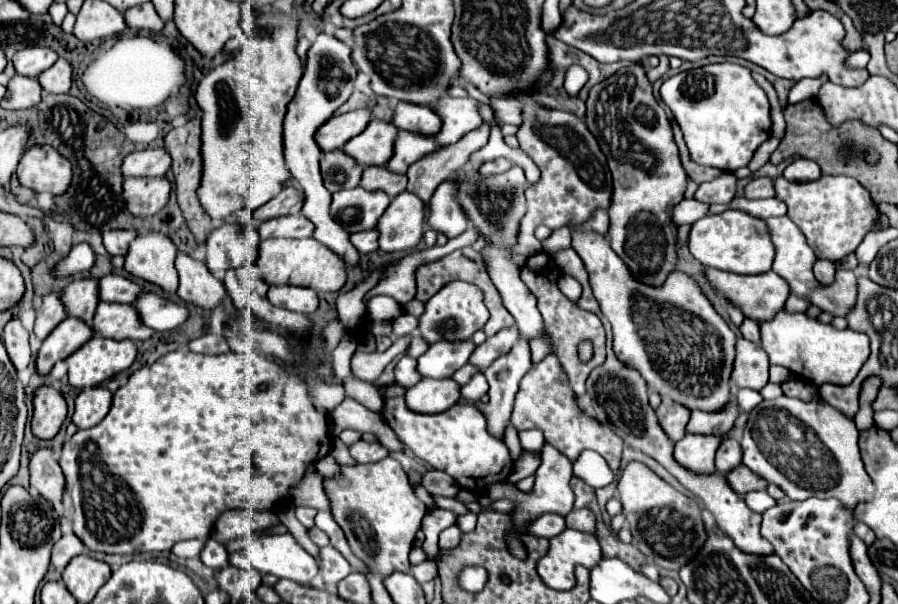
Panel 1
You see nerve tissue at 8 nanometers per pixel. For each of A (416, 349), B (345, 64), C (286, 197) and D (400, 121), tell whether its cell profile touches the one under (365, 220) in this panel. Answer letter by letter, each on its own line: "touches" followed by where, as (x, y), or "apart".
A: apart
B: touches (334, 219)
C: apart
D: apart

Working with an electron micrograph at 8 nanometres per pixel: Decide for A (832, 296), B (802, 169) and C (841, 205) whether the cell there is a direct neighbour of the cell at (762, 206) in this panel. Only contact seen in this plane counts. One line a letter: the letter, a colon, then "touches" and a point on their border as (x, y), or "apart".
A: touches (776, 216)
B: apart
C: touches (783, 203)

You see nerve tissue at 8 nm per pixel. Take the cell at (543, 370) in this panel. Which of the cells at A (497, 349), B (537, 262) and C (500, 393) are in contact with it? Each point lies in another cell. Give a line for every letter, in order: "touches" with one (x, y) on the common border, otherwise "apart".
A: apart
B: touches (561, 369)
C: touches (517, 392)

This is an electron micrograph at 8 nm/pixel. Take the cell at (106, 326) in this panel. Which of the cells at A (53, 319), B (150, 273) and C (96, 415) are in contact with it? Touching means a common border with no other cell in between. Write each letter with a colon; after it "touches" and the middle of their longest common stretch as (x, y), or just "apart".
A: apart
B: apart
C: apart

